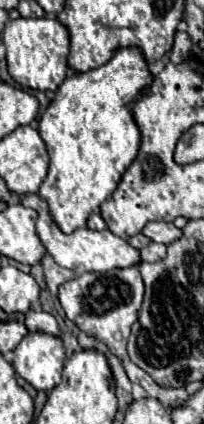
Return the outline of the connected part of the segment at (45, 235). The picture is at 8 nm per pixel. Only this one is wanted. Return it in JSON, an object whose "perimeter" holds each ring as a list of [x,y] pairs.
{"perimeter":[[[38,194],[20,196],[20,204],[30,206],[38,212],[38,220],[36,220],[38,236],[40,236],[42,244],[48,248],[48,252],[52,254],[52,258],[64,268],[70,268],[74,272],[108,272],[108,270],[114,270],[114,268],[126,268],[126,266],[140,262],[138,250],[128,246],[126,240],[114,236],[110,230],[98,232],[98,230],[90,230],[90,228],[78,228],[72,234],[60,232],[60,228],[56,226],[56,222],[50,216],[48,204]]]}

